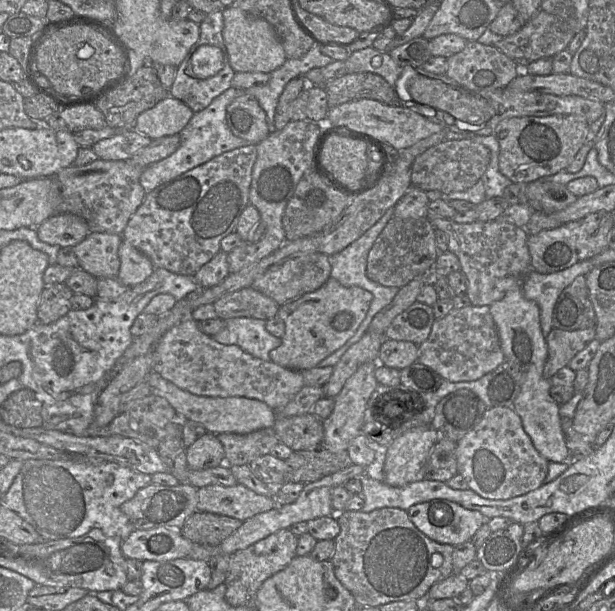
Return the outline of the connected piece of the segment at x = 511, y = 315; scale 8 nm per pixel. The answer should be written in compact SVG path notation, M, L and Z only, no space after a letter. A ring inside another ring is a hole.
M519 287L491 304L489 310L496 324L505 358L518 369L521 376L521 389L513 403L513 410L520 416L524 430L545 459L549 462L569 462L570 465L571 452L561 426L560 405L550 395L552 384L544 376L548 347L541 330L537 303L526 299L523 287Z

